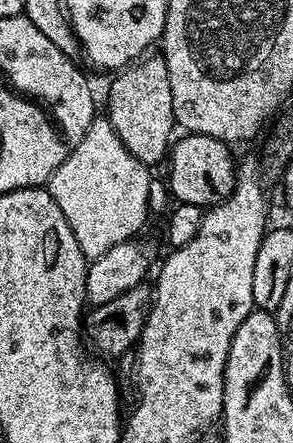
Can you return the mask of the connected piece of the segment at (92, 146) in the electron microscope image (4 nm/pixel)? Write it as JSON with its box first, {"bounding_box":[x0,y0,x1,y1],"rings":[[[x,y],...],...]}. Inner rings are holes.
{"bounding_box":[47,118,151,261],"rings":[[[94,118],[93,124],[87,129],[87,133],[83,133],[83,141],[79,141],[79,145],[75,145],[75,149],[67,157],[67,161],[63,161],[63,165],[59,165],[59,169],[55,169],[55,173],[50,177],[47,189],[51,193],[51,197],[55,197],[55,205],[59,205],[59,209],[63,209],[63,217],[67,217],[67,225],[71,225],[71,233],[75,233],[75,241],[79,241],[79,249],[83,249],[86,260],[92,261],[103,256],[109,249],[119,245],[120,242],[132,240],[137,230],[145,223],[145,218],[150,218],[151,212],[148,205],[148,185],[151,180],[150,168],[138,161],[123,145],[123,141],[119,137],[119,133],[115,133],[115,129],[110,125],[108,118]]]}

